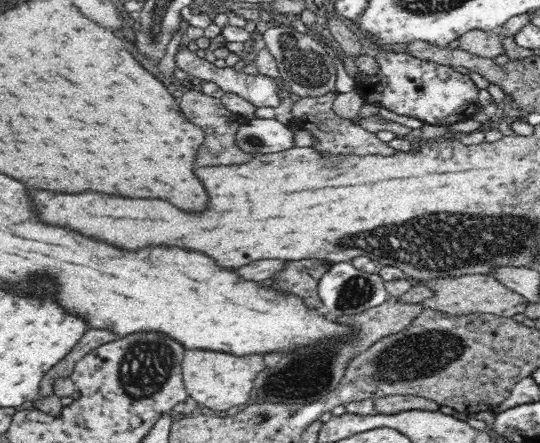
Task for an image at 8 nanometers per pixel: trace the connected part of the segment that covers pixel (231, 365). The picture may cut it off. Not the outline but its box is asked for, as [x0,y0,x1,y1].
[182,350,265,411]

